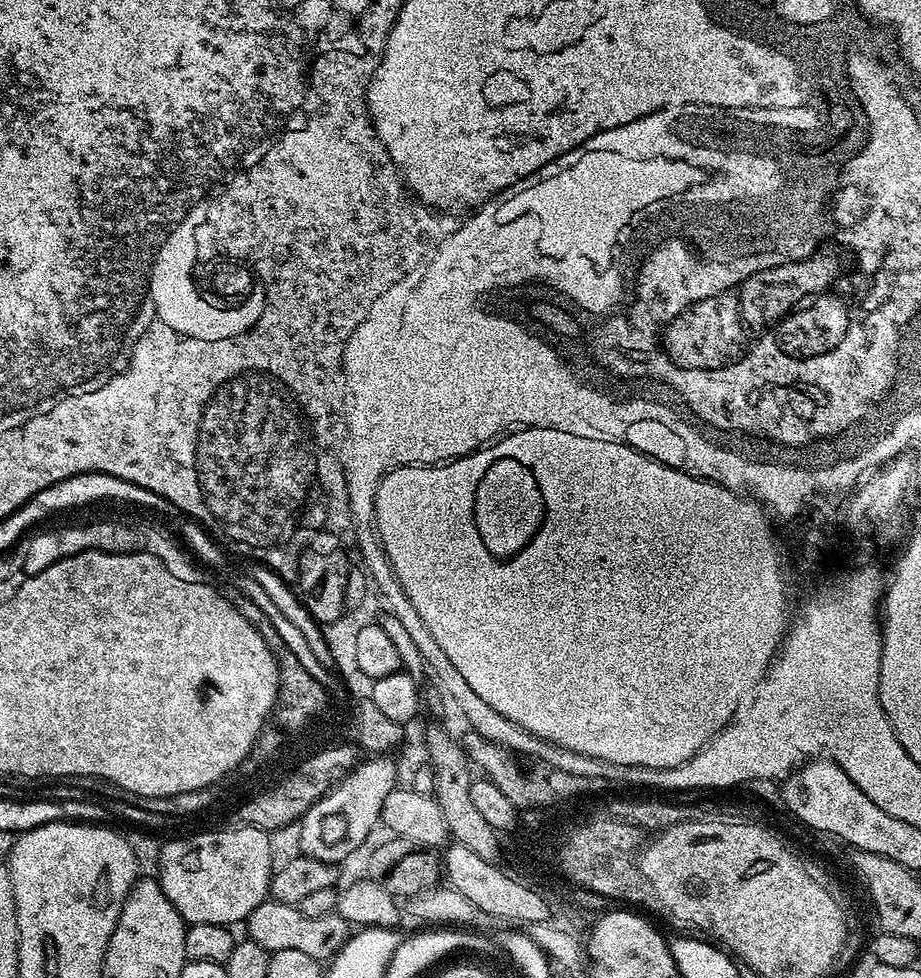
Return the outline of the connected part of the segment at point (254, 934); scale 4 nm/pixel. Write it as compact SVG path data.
M273 898L263 900L249 914L246 927L247 939L258 942L258 946L262 946L270 954L278 950L298 950L321 962L331 961L342 950L350 935L350 925L339 914L310 918L297 905L283 904Z

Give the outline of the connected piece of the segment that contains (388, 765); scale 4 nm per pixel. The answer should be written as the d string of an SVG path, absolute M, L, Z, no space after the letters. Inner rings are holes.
M380 754L368 761L357 763L339 783L333 783L329 791L313 802L298 821L300 848L303 855L318 862L342 865L347 856L352 856L368 840L368 835L381 823L382 806L386 794L398 787L396 764L387 755Z

